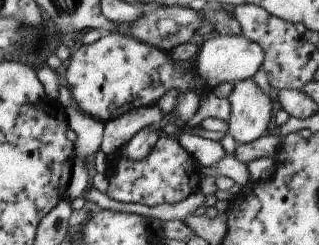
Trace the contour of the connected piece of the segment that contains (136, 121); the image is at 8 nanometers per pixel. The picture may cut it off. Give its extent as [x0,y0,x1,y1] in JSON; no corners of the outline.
[100,103,164,157]

